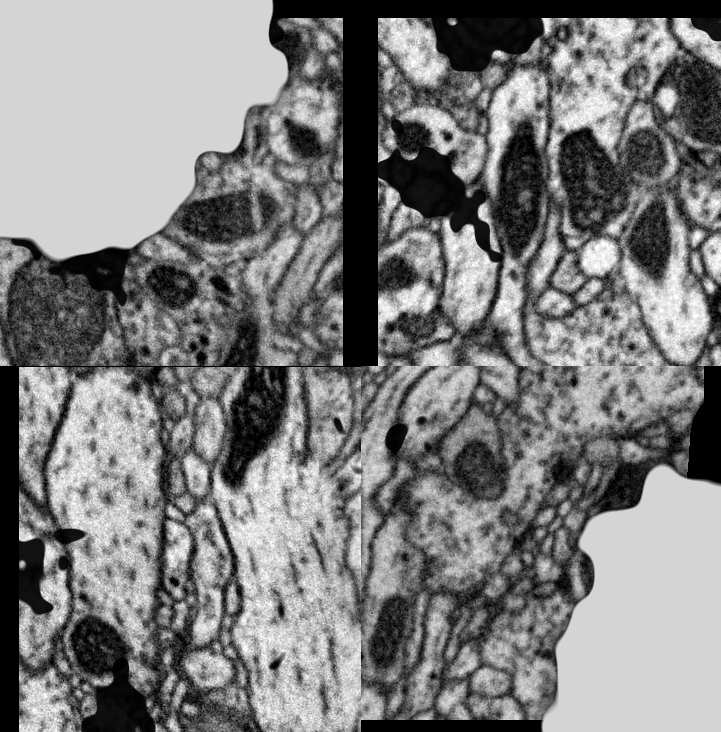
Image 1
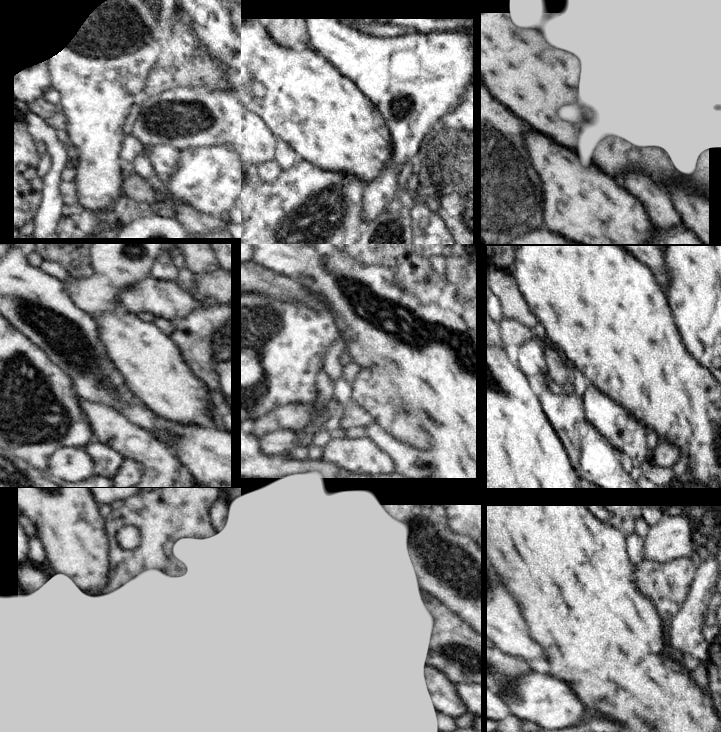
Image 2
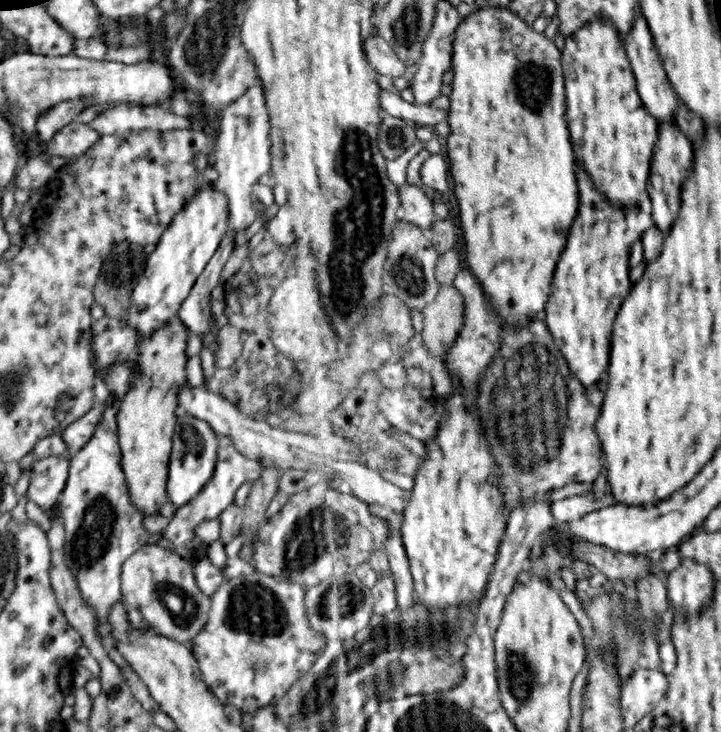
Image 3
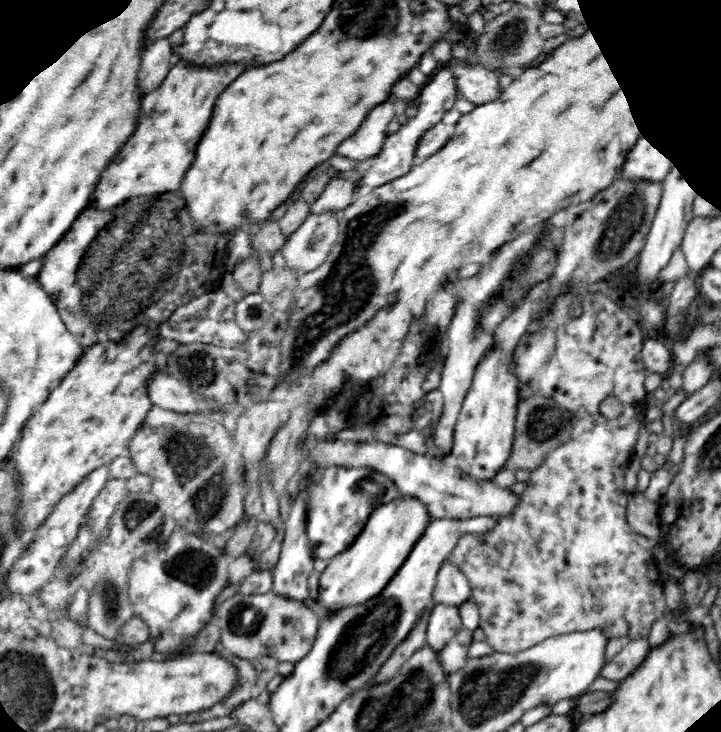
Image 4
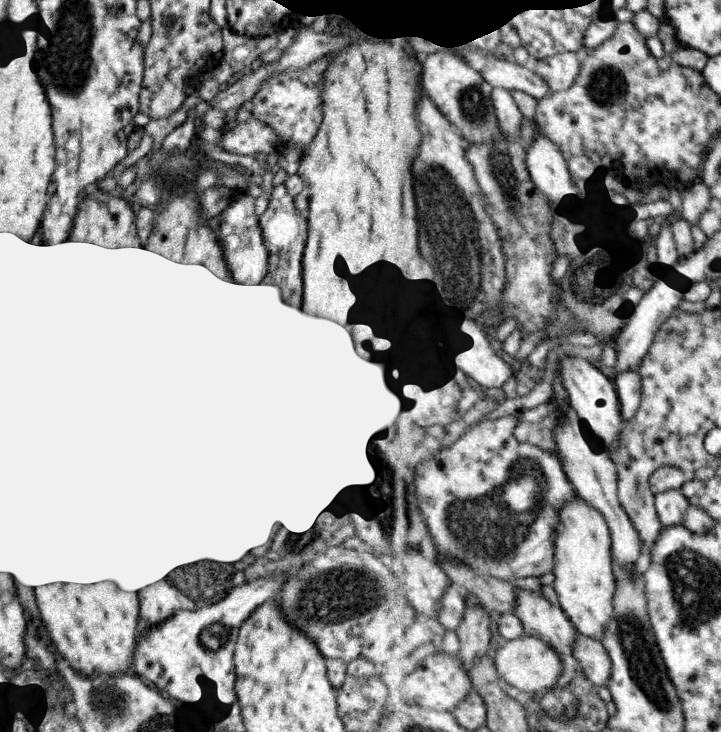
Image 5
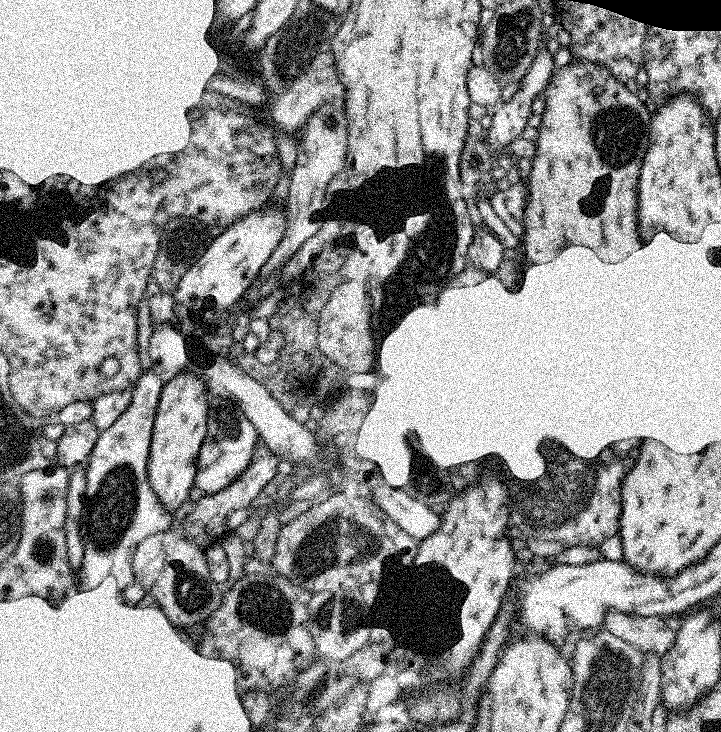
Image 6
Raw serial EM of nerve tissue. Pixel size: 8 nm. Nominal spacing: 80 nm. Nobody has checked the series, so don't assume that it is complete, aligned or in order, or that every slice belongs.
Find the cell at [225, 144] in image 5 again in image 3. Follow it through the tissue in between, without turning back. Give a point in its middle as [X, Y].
[385, 61]

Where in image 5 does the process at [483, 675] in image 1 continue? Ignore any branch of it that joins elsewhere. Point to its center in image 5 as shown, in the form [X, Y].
[562, 70]

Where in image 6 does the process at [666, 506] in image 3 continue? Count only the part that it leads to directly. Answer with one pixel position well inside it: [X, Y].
[568, 598]

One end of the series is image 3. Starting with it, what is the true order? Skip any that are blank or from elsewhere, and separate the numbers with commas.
3, 6, 4, 1, 2, 5

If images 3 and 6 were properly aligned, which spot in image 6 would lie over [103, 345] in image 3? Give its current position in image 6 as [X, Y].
[150, 319]

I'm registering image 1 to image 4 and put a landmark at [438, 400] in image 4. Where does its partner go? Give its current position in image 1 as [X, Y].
[374, 401]

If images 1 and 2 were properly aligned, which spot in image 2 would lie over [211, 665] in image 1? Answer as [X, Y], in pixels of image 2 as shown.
[659, 544]

